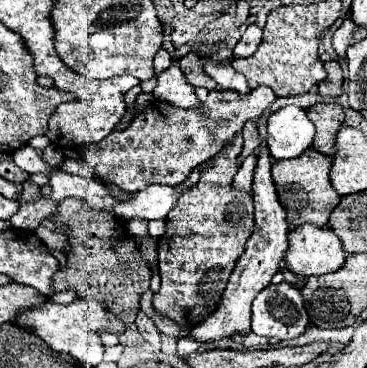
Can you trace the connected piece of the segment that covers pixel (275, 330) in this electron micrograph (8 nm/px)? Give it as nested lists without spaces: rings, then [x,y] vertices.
[[[288,282],[268,284],[252,302],[252,332],[258,336],[290,340],[300,336],[306,326],[304,300]]]

